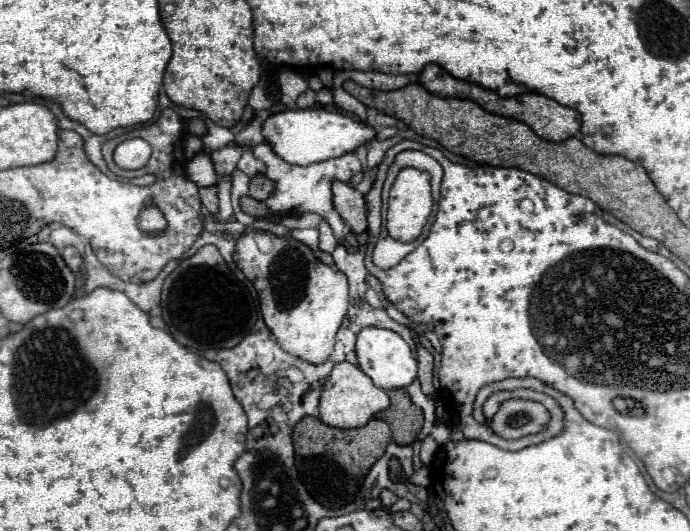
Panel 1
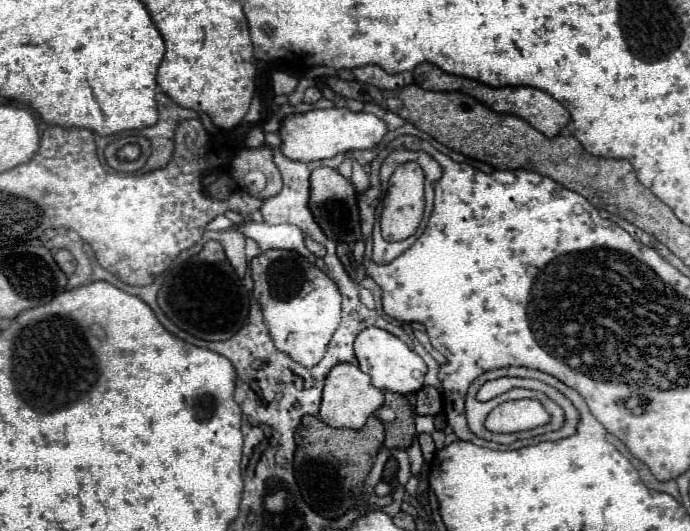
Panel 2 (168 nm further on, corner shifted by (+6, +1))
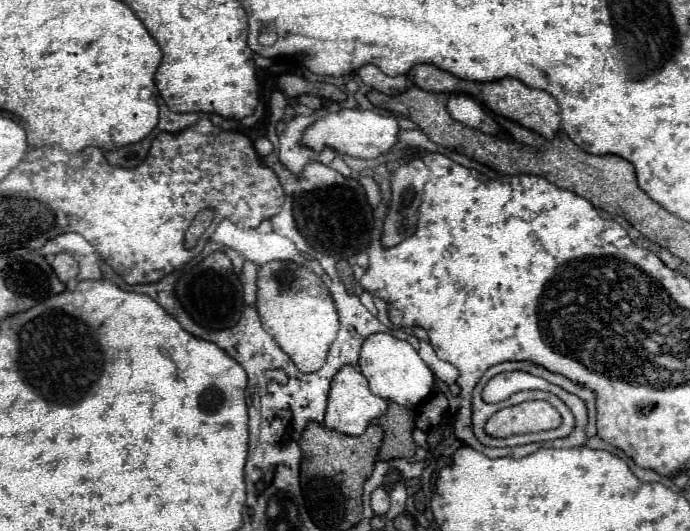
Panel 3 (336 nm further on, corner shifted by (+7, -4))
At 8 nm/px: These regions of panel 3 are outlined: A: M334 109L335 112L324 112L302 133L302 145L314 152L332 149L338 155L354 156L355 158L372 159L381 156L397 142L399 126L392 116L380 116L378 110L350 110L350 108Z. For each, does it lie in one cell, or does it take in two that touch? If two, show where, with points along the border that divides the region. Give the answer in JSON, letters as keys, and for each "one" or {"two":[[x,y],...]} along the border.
{"A":"one"}

